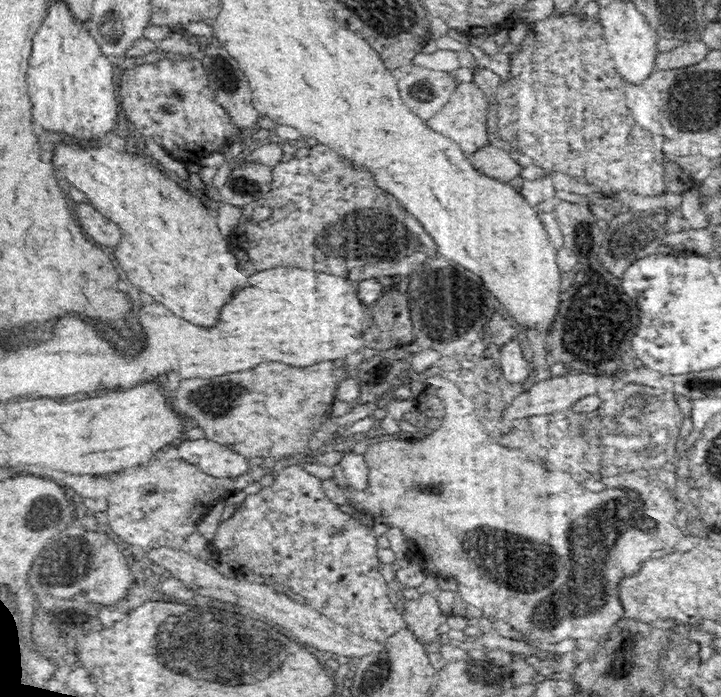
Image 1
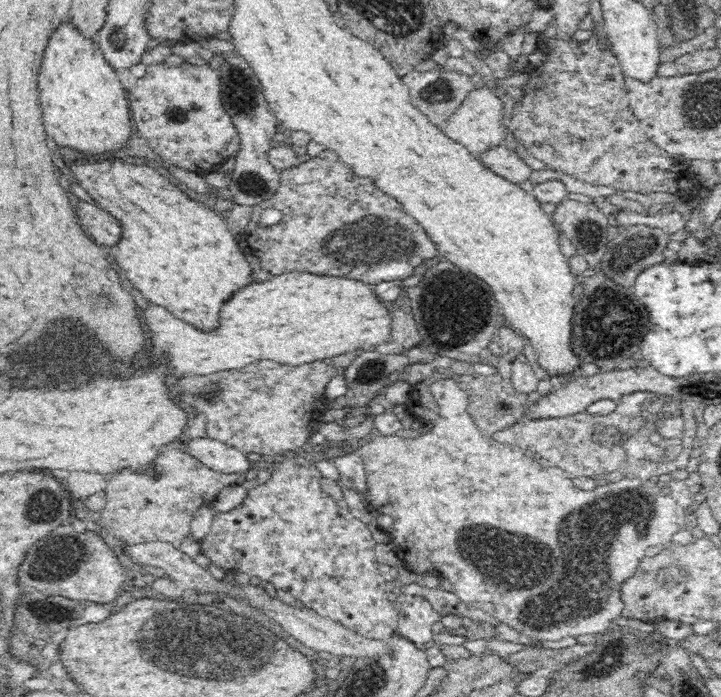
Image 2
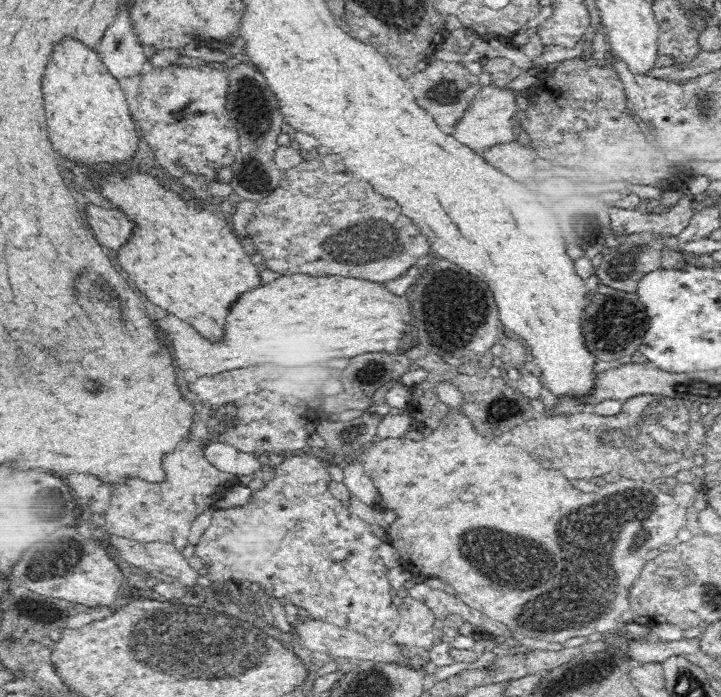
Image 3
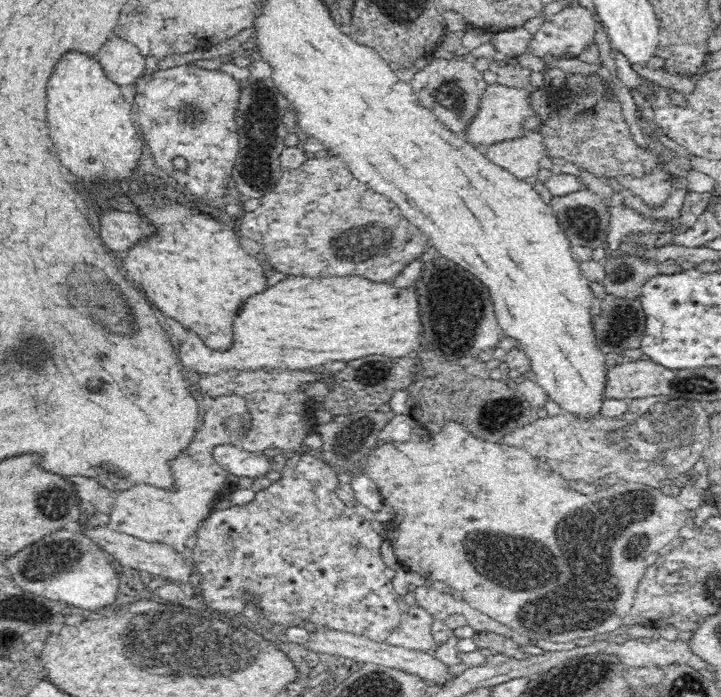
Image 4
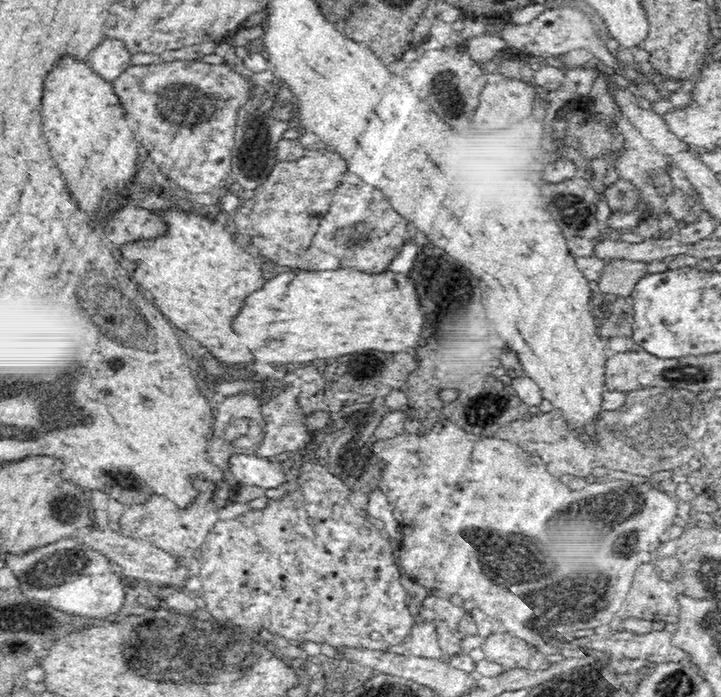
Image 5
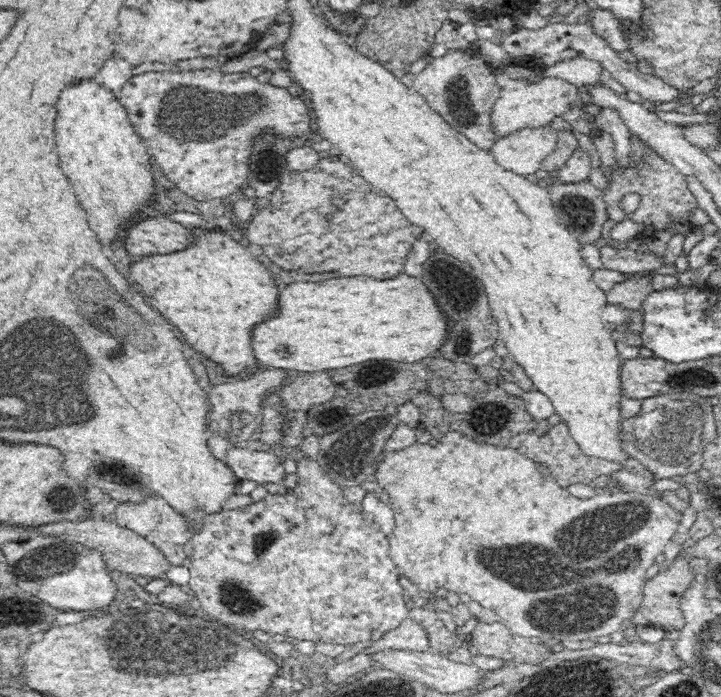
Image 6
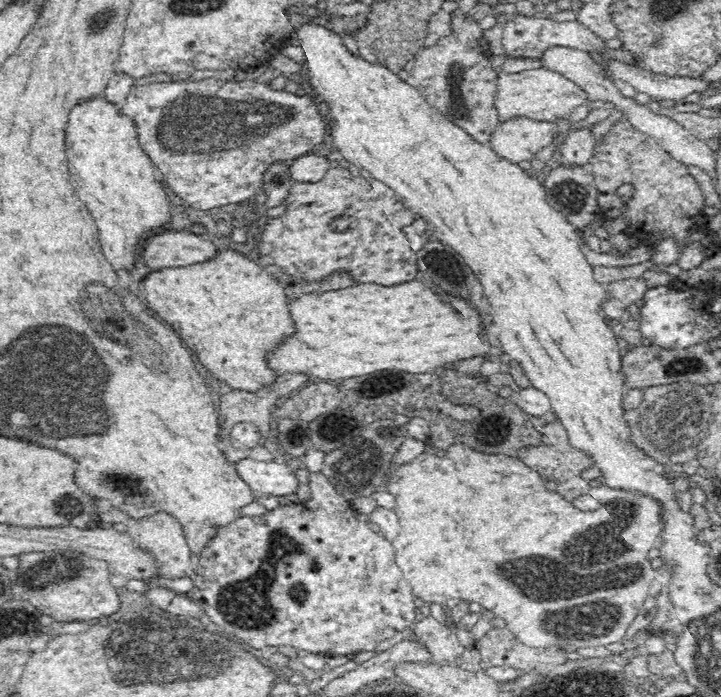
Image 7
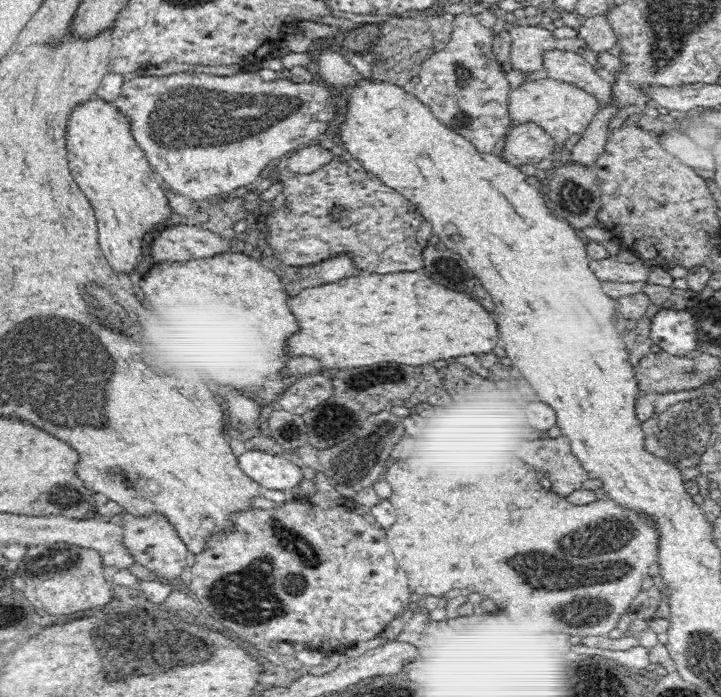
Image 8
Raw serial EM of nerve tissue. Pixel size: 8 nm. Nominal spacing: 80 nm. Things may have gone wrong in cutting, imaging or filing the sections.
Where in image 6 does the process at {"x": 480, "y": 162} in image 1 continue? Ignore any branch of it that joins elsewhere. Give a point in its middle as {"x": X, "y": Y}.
{"x": 523, "y": 152}

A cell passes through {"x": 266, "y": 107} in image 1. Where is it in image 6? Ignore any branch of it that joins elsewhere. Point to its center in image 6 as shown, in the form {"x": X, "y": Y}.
{"x": 548, "y": 308}

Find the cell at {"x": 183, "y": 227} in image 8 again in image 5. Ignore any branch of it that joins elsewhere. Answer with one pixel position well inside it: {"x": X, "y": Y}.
{"x": 129, "y": 223}

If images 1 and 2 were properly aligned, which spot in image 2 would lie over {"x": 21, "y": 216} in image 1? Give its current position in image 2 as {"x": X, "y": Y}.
{"x": 14, "y": 212}

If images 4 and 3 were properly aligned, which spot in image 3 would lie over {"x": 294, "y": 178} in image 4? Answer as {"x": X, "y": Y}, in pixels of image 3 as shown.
{"x": 294, "y": 178}

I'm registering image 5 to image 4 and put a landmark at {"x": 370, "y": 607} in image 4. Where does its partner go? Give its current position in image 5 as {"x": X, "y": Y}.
{"x": 379, "y": 615}

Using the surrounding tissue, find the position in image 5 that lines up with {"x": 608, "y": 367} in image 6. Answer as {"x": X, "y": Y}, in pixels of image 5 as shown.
{"x": 599, "y": 359}

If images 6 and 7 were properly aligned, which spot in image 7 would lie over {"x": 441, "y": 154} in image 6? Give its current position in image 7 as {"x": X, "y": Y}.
{"x": 436, "y": 145}

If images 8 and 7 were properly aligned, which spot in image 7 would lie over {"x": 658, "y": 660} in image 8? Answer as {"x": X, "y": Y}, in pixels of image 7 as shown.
{"x": 663, "y": 669}

